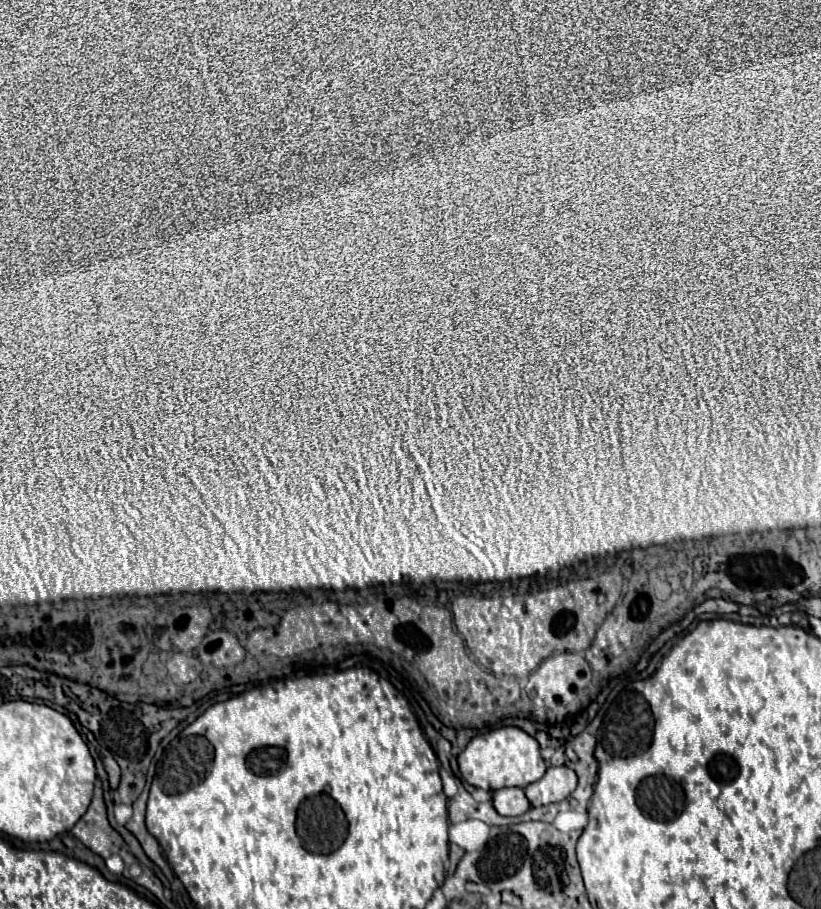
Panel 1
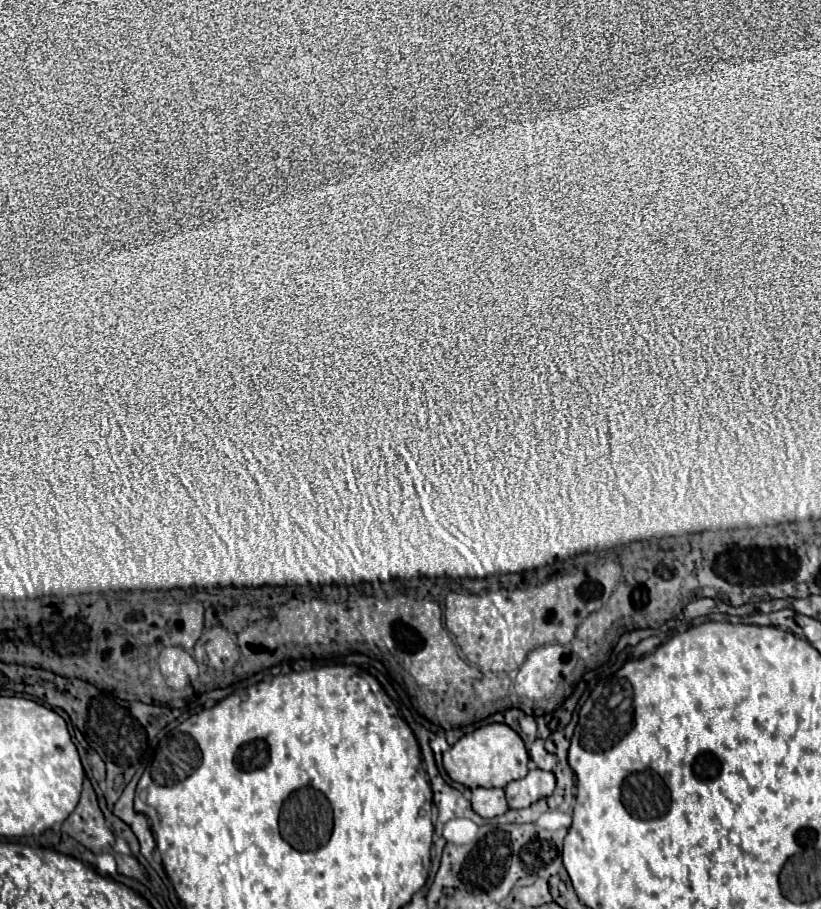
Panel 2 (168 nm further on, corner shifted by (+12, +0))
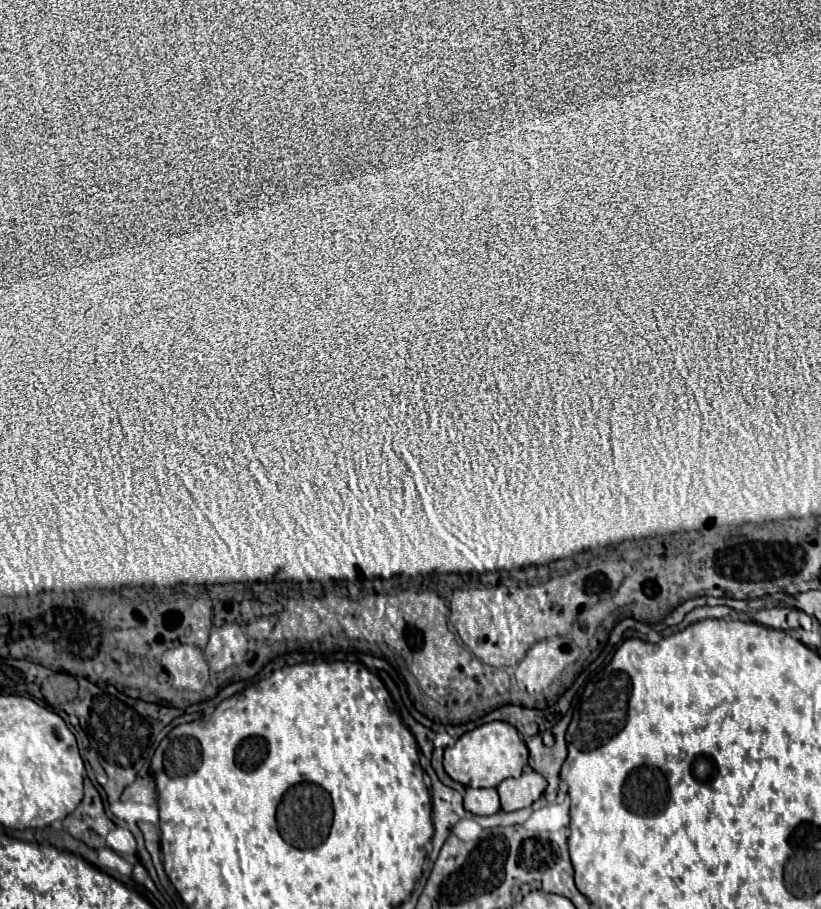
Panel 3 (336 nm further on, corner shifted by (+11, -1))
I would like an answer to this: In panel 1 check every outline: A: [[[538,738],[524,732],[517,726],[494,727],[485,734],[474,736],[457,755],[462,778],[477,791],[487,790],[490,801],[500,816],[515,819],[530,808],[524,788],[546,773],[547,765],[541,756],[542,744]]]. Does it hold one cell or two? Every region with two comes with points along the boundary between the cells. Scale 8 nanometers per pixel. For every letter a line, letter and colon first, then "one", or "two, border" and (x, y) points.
A: two, border (523, 789), (517, 786), (502, 787), (495, 789), (489, 795)

